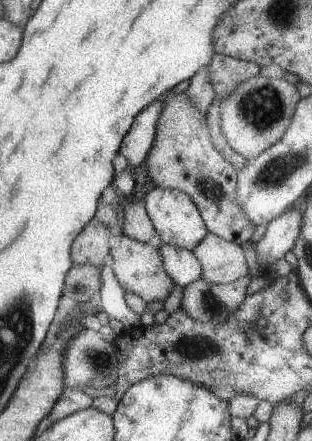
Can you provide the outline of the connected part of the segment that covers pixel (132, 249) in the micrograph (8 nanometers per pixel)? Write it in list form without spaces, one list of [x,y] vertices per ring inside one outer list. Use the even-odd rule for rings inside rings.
[[[123,235],[119,247],[112,249],[110,264],[113,272],[127,293],[135,293],[148,303],[156,300],[165,301],[175,286],[173,279],[165,270],[160,250],[149,243]]]

